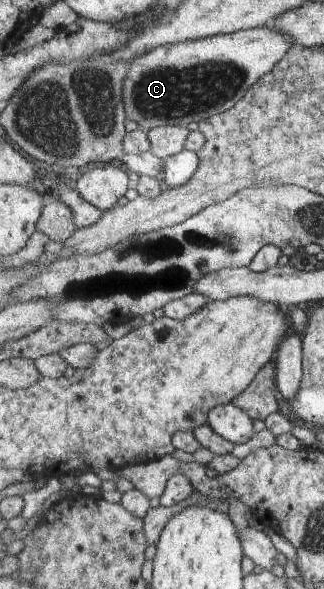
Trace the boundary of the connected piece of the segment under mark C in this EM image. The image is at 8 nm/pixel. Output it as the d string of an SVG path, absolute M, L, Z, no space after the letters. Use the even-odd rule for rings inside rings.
M271 24L153 50L132 61L123 90L127 118L150 131L159 126L186 127L192 122L200 123L208 120L208 117L222 114L244 99L260 79L272 73L276 65L289 53L292 45L294 43L291 38Z

